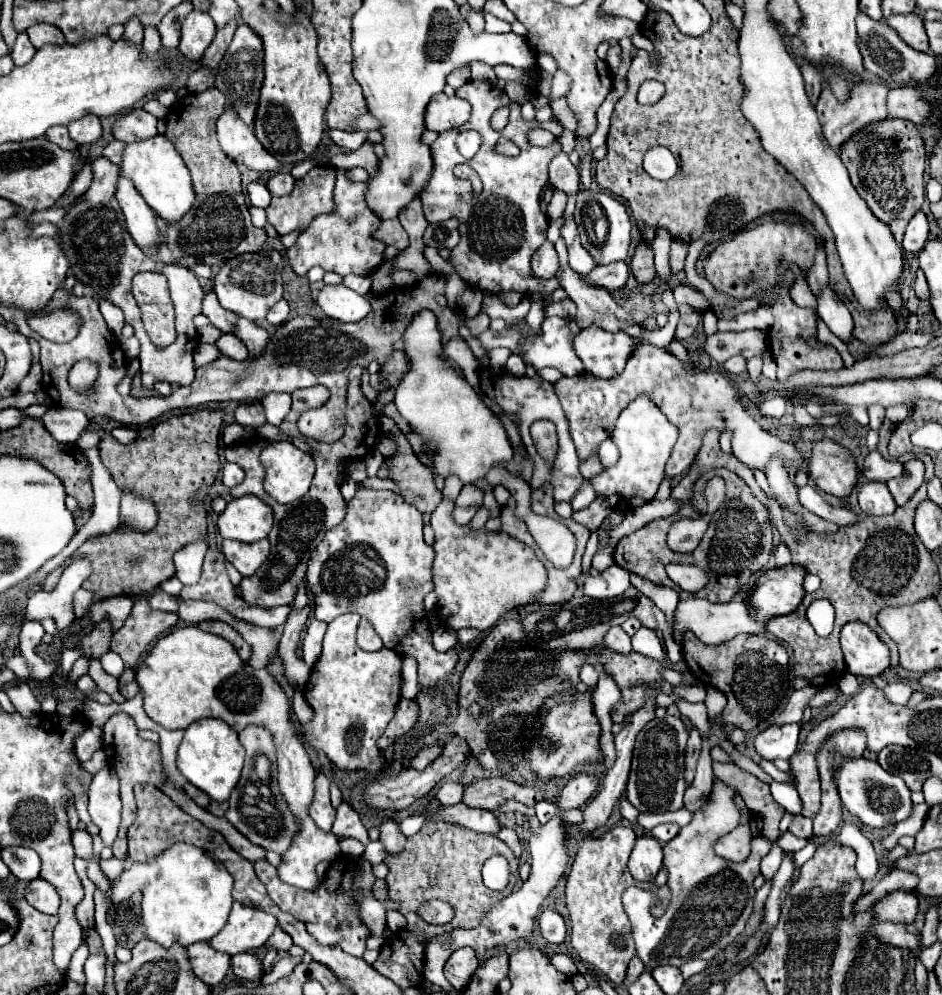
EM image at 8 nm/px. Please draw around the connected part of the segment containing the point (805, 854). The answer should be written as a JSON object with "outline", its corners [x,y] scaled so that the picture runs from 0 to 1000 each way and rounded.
{"outline":[[[860,845],[854,853],[849,853],[849,855],[845,855],[845,857],[843,857],[843,869],[847,869],[847,871],[849,871],[851,867],[856,867],[856,865],[864,859],[864,855],[866,855],[866,849]]]}

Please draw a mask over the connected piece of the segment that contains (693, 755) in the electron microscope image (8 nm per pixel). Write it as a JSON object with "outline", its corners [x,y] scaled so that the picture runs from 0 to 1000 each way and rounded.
{"outline":[[[739,731],[732,733],[732,743],[730,743],[730,751],[728,751],[728,789],[735,787],[737,783],[737,775],[739,775],[739,765],[741,765],[741,757],[743,757],[743,737]]]}

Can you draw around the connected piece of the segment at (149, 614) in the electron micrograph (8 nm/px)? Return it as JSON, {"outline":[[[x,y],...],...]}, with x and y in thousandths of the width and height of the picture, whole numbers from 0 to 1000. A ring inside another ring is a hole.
{"outline":[[[153,602],[144,604],[138,620],[119,640],[119,654],[127,656],[134,670],[144,670],[157,648],[168,638],[183,634],[189,624],[189,616],[161,614]]]}

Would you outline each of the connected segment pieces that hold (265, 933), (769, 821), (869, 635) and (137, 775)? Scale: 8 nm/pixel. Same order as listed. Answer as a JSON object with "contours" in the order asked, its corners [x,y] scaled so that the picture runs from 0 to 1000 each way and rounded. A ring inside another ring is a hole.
{"contours":[[[[248,908],[242,922],[242,932],[238,932],[231,940],[227,940],[223,944],[223,950],[229,956],[242,958],[242,960],[270,956],[285,946],[293,930],[295,928],[291,920],[285,920],[280,916],[274,916],[257,908]]],[[[758,767],[758,779],[769,787],[773,787],[775,791],[779,791],[786,799],[790,799],[794,813],[803,815],[809,821],[809,827],[811,827],[809,839],[824,845],[828,839],[827,827],[833,814],[820,803],[817,789],[809,787],[805,781],[786,773],[779,767],[775,767],[775,771]]],[[[898,626],[892,646],[898,672],[909,680],[930,680],[945,668],[943,650],[917,626]]],[[[123,717],[119,719],[113,729],[108,731],[110,739],[108,739],[108,753],[115,761],[115,769],[119,771],[119,775],[123,775],[125,783],[127,783],[127,801],[130,801],[130,827],[127,827],[127,835],[125,841],[119,849],[121,861],[136,865],[136,845],[134,845],[134,833],[140,829],[142,821],[144,821],[144,805],[142,805],[142,791],[153,787],[153,789],[172,789],[174,783],[174,775],[172,775],[172,765],[170,765],[170,749],[155,745],[146,739],[146,733],[142,729],[142,723],[136,717]]]]}

